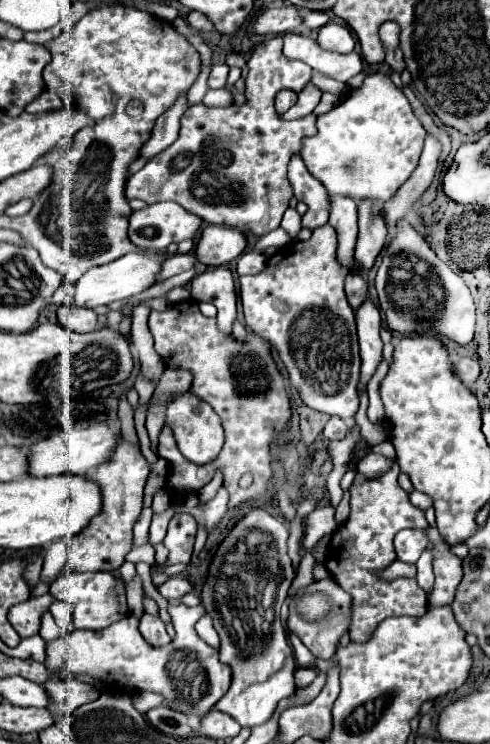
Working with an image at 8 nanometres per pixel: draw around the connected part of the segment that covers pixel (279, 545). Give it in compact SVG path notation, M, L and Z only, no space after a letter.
M263 509L247 513L225 537L209 565L209 577L201 591L201 603L213 617L221 637L219 659L231 667L233 683L215 705L241 727L257 727L271 719L277 703L291 697L295 687L295 655L281 625L281 605L295 577L287 555L287 529Z

